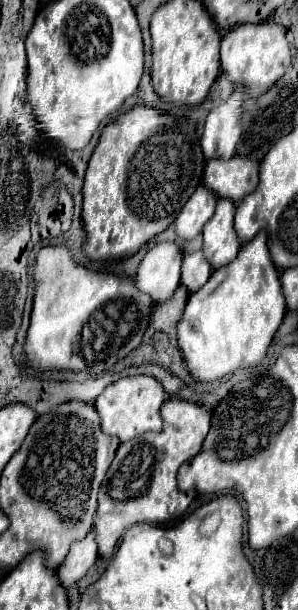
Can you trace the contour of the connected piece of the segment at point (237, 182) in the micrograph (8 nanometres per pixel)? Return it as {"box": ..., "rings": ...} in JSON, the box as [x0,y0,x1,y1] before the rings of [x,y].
{"box":[202,157,258,201],"rings":[[[248,157],[232,159],[210,159],[204,169],[202,183],[218,197],[242,201],[258,185],[258,161]]]}

